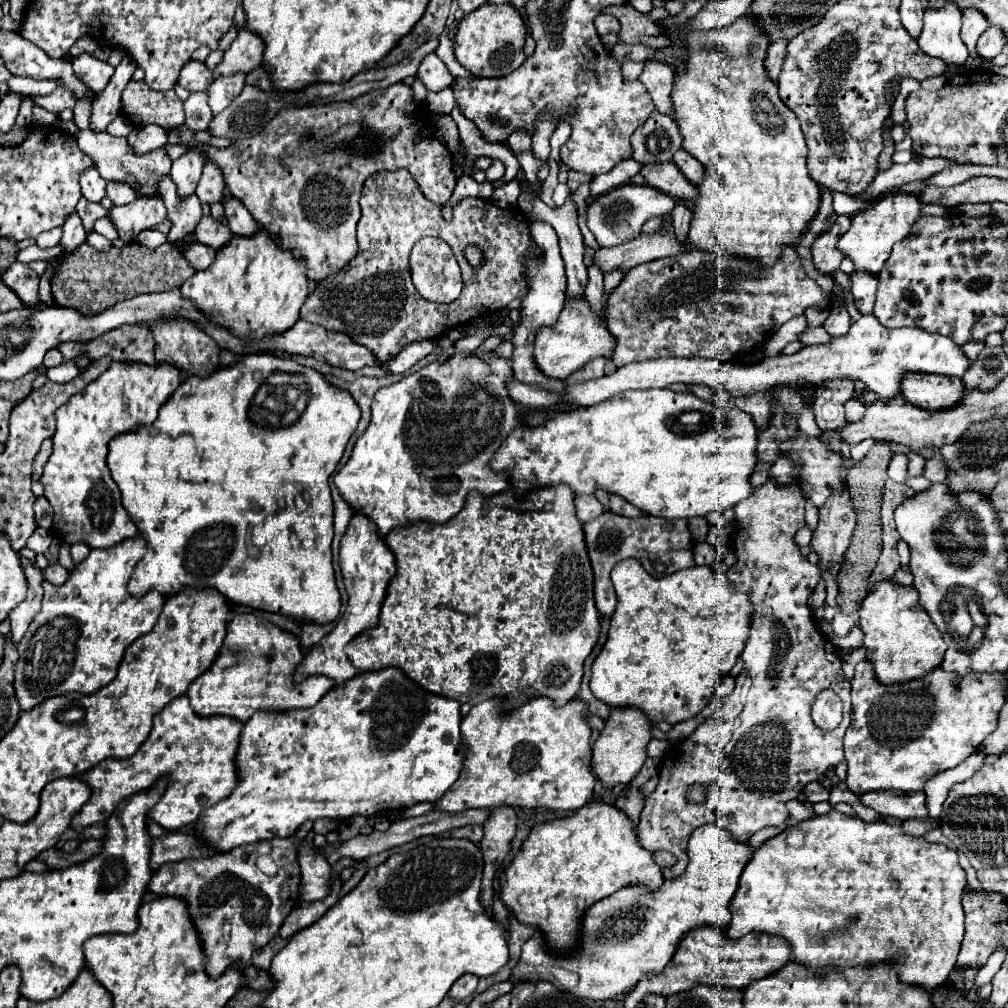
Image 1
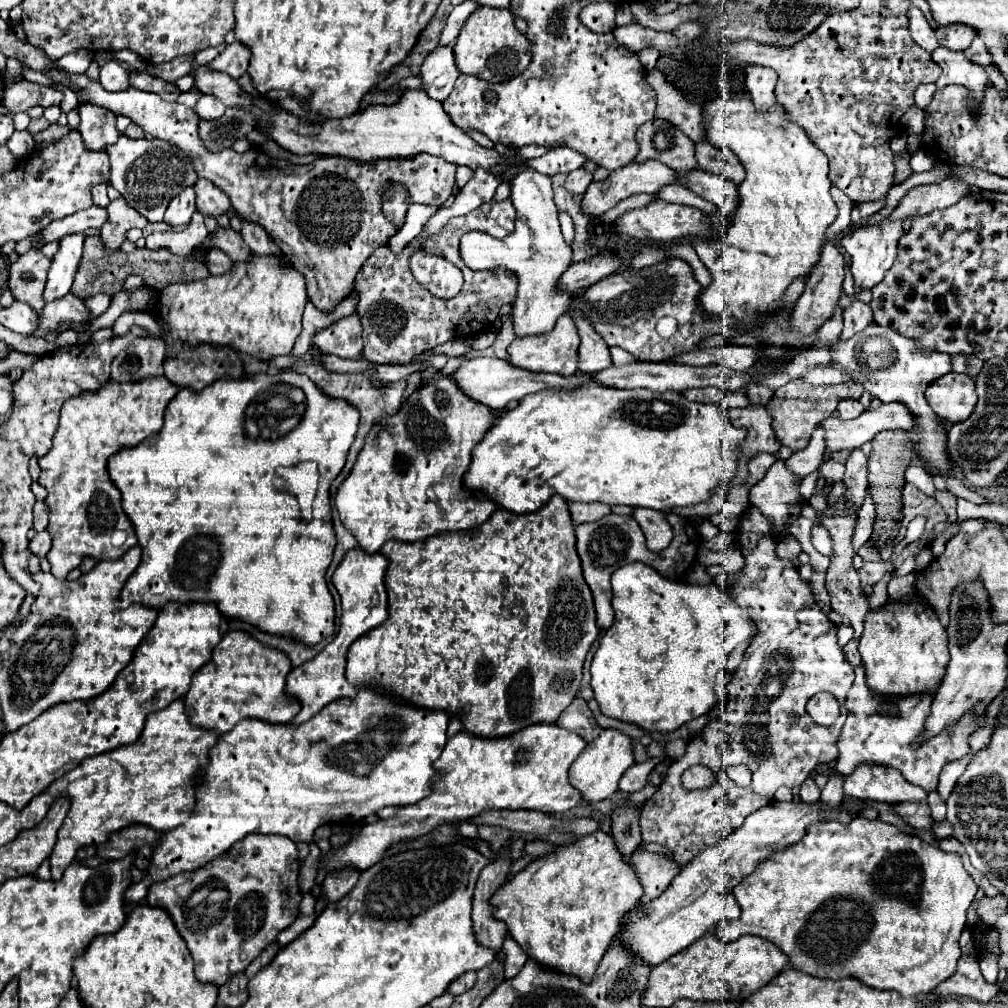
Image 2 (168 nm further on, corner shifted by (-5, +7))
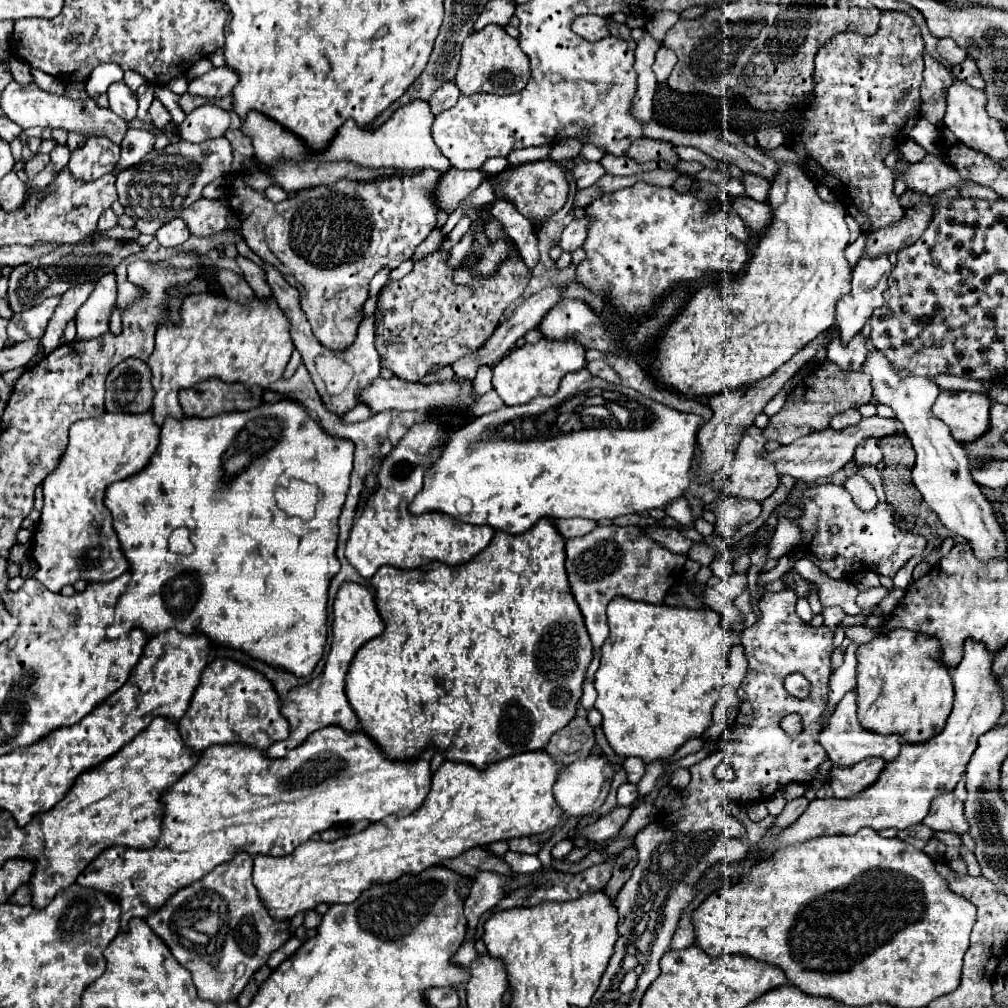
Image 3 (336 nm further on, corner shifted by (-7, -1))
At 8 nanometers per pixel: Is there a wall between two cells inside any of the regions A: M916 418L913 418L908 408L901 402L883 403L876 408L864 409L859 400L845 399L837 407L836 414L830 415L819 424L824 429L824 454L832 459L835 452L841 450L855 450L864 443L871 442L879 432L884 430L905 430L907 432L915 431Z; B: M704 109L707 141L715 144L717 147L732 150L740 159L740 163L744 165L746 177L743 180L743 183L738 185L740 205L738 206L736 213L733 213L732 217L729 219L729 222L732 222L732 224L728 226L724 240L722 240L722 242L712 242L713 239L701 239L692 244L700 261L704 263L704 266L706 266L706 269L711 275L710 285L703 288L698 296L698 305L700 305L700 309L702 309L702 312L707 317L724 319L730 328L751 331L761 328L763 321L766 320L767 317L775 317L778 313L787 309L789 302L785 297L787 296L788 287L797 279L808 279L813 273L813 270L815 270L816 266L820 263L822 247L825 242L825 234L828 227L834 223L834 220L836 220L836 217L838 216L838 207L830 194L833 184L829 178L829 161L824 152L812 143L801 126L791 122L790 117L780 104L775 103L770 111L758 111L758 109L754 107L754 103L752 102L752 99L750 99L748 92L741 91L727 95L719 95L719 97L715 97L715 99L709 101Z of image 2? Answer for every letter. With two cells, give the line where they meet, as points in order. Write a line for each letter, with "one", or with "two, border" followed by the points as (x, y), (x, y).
A: two, border (865, 410), (850, 419), (841, 419), (835, 414)
B: one

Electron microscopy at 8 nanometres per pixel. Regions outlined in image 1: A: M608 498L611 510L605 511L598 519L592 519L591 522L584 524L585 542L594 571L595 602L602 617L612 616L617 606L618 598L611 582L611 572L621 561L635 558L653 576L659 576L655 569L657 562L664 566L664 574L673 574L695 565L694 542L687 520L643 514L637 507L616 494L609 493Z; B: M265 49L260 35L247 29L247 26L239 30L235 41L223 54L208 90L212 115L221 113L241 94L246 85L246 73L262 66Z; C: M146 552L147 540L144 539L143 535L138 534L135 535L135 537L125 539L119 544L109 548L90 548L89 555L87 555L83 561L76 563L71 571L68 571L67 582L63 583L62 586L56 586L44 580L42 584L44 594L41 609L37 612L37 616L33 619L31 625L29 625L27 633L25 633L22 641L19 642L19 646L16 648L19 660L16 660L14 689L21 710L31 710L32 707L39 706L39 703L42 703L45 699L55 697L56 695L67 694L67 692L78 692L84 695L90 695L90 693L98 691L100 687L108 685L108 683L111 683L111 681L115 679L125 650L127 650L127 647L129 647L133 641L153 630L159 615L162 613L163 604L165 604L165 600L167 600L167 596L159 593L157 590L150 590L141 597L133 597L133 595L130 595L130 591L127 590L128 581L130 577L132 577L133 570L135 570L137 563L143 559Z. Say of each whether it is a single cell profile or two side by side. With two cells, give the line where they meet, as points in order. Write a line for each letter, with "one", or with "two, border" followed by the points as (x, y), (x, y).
A: two, border (610, 510), (627, 516), (644, 515)
B: two, border (245, 74), (238, 71), (227, 75), (216, 75)
C: one

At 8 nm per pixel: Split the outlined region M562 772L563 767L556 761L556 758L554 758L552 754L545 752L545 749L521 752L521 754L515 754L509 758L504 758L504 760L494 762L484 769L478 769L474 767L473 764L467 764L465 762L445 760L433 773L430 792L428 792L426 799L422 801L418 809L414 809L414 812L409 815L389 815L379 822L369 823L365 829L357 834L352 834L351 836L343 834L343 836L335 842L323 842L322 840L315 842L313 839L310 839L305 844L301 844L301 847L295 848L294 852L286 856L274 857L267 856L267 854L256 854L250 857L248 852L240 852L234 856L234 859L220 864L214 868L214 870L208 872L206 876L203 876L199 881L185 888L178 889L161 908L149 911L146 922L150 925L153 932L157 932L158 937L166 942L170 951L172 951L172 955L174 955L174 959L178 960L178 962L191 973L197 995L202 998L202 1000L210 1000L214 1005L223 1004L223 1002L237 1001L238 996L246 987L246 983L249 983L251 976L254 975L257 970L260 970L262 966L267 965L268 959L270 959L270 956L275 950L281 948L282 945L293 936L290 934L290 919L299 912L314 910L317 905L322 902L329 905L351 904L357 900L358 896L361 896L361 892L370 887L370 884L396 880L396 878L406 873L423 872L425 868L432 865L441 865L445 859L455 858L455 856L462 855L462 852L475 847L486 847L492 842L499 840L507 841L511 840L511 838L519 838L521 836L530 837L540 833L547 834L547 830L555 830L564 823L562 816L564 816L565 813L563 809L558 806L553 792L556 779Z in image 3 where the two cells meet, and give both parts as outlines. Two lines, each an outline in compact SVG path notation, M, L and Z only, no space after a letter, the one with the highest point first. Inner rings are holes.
M539 749L521 752L494 762L484 769L473 764L445 760L433 773L430 792L418 809L405 816L389 815L369 825L357 834L343 834L335 842L308 840L286 856L267 854L253 856L252 879L271 916L280 920L293 918L302 911L314 910L318 904L351 904L370 884L396 880L406 873L423 872L432 865L441 865L445 859L455 858L462 852L486 847L492 842L507 841L521 836L547 834L564 823L564 811L554 798L553 787L563 767L552 754Z
M240 852L202 879L188 885L146 918L153 932L166 942L174 959L192 976L197 995L214 1005L237 1001L250 978L290 939L290 919L277 921L254 887L253 857Z

